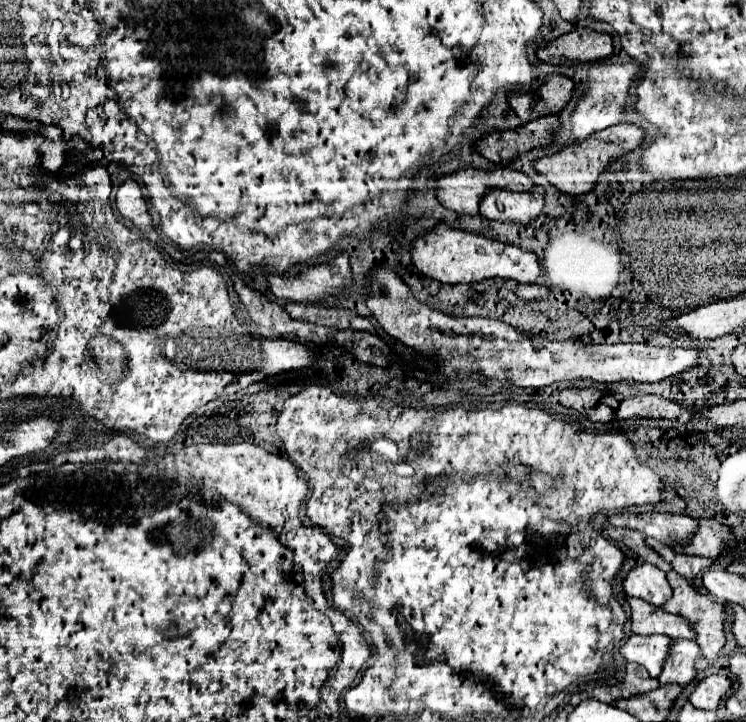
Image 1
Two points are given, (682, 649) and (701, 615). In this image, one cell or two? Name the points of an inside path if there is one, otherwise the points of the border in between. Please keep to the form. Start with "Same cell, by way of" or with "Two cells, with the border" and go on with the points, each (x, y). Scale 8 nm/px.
Two cells, with the border (696, 641), (697, 644), (701, 647), (702, 652), (702, 658), (696, 661), (696, 669), (700, 674)

